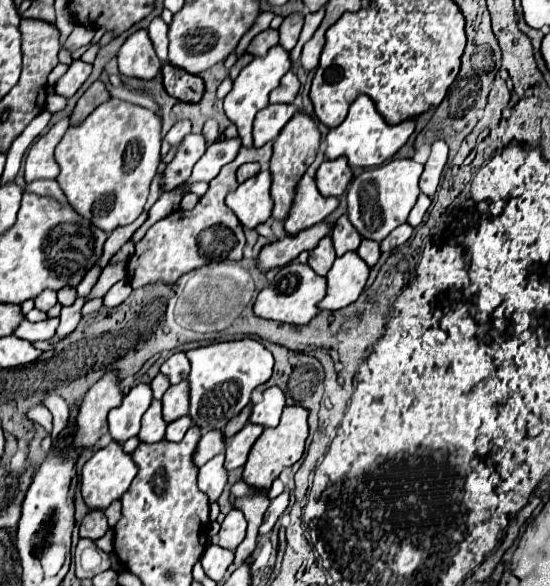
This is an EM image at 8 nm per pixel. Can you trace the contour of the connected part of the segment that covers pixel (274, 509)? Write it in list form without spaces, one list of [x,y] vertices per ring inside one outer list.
[[[283,490],[277,498],[273,498],[273,500],[271,500],[271,504],[269,504],[269,508],[267,508],[265,520],[263,520],[261,530],[259,530],[259,534],[261,534],[261,536],[263,536],[265,532],[269,532],[269,530],[275,526],[277,518],[285,512],[285,508],[287,508],[287,506],[289,506],[289,490]]]

